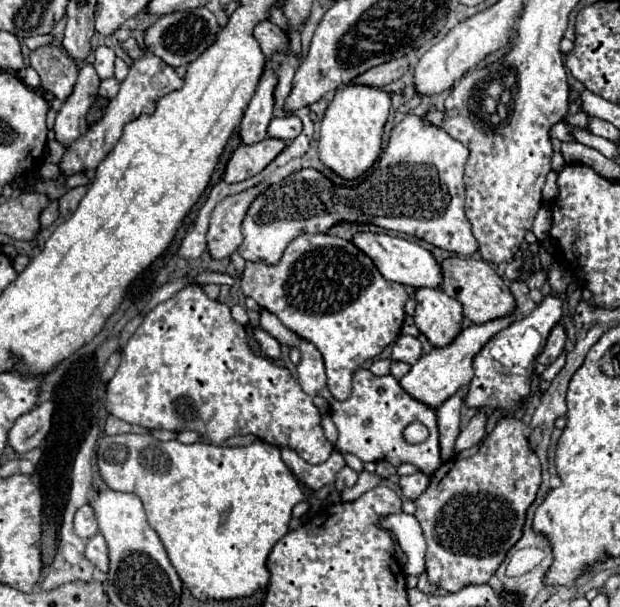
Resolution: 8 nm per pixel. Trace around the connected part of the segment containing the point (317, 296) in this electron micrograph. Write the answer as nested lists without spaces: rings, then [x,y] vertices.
[[[300,235],[284,251],[284,257],[278,265],[266,263],[246,263],[242,281],[242,293],[252,297],[260,307],[278,315],[278,319],[294,331],[298,337],[316,345],[324,357],[328,389],[336,399],[348,399],[352,373],[368,359],[374,359],[386,345],[390,345],[402,329],[406,317],[404,303],[408,293],[400,283],[386,281],[372,259],[360,251],[352,241],[334,237],[334,235]]]

